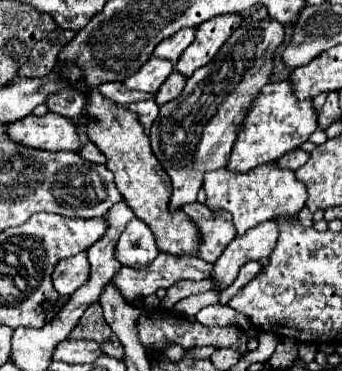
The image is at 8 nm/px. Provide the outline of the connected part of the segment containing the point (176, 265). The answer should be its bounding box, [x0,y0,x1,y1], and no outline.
[113,253,213,305]

